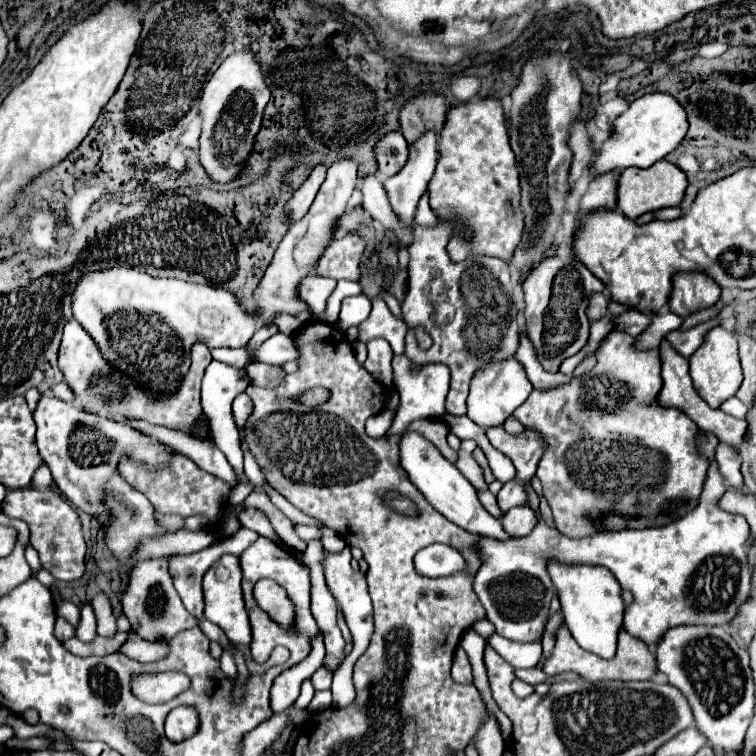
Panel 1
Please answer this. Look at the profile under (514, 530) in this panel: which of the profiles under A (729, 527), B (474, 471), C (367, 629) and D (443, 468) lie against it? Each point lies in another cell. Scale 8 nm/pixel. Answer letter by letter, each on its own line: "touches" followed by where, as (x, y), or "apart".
A: touches (528, 534)
B: apart
C: apart
D: touches (503, 528)

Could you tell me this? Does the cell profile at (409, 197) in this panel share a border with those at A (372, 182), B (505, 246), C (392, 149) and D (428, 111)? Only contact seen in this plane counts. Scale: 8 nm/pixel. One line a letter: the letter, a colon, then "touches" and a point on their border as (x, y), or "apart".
A: touches (391, 207)
B: touches (436, 162)
C: touches (402, 168)
D: touches (422, 135)

